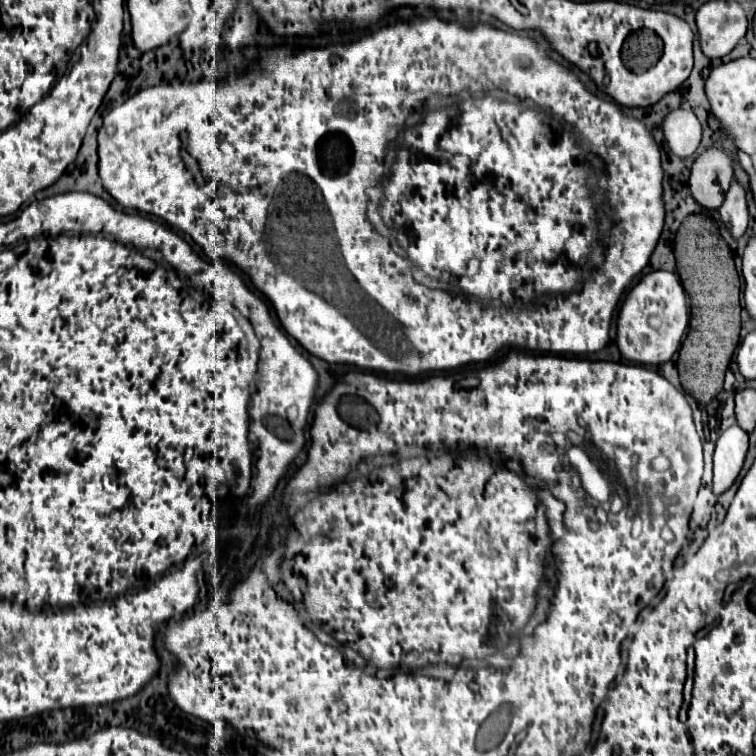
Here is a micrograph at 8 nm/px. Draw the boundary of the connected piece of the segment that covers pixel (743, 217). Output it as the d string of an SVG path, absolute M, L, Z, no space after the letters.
M733 179L719 213L733 237L741 237L745 233L747 223L749 223L749 209L747 209L747 199L745 199L745 189L737 179Z

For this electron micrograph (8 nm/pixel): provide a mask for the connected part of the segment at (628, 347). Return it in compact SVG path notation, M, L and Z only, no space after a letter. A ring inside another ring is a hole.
M651 271L629 291L617 319L617 347L627 361L661 365L679 349L689 325L689 305L679 276L669 271Z

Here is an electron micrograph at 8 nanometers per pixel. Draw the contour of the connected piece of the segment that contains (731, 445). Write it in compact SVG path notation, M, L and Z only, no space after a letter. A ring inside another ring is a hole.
M731 425L715 443L715 455L713 455L713 491L715 493L723 493L725 489L729 489L733 485L733 481L737 479L743 461L745 461L745 453L749 447L749 435L739 427L739 425Z

